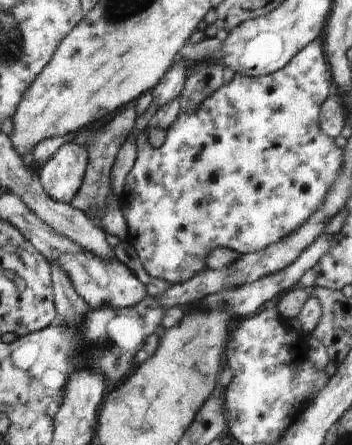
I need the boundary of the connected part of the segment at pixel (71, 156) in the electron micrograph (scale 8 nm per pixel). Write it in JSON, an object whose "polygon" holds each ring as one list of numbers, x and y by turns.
{"polygon":[[64,143,38,174,44,192,55,201,72,202,84,182,89,162,86,145]]}

